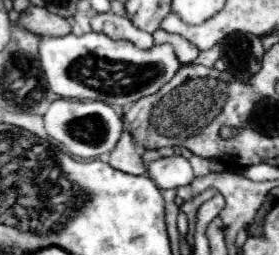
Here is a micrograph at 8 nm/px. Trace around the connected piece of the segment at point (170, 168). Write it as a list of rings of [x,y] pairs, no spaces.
[[[171,155],[171,157],[161,157],[149,163],[147,167],[149,179],[159,187],[159,189],[177,189],[183,185],[189,185],[195,175],[191,171],[191,165],[185,157],[181,155]]]

